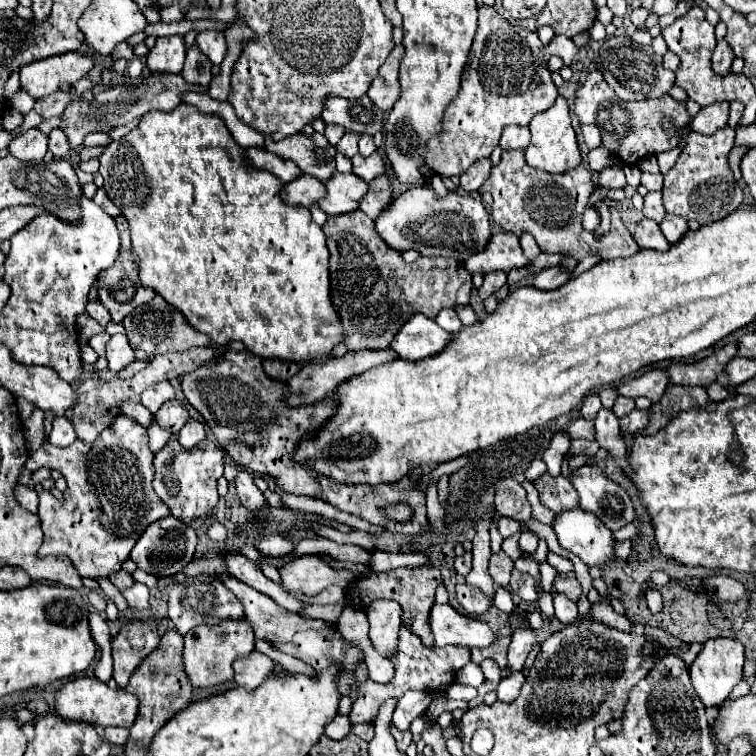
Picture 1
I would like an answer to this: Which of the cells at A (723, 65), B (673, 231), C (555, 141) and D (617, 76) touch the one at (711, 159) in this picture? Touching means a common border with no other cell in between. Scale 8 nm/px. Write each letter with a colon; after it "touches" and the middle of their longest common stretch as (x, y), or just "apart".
A: apart
B: touches (678, 216)
C: apart
D: apart

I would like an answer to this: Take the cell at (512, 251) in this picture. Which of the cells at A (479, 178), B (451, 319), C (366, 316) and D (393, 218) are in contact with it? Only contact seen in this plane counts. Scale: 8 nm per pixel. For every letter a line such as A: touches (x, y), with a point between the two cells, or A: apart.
A: apart
B: apart
C: touches (465, 270)
D: touches (480, 251)

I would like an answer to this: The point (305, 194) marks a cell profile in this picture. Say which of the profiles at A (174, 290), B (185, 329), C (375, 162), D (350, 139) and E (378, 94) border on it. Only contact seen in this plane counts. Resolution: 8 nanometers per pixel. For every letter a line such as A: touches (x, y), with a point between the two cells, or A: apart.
A: touches (287, 202)
B: apart
C: apart
D: apart
E: apart

